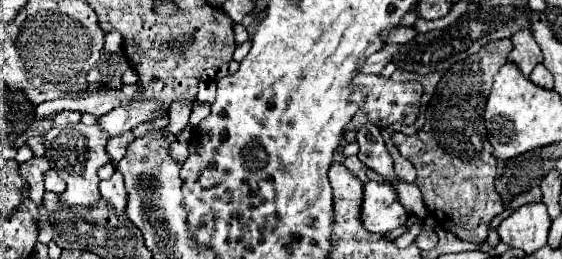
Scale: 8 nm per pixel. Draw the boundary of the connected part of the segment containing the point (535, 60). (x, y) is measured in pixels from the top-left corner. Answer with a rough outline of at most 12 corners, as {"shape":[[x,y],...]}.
{"shape":[[530,30],[512,34],[508,60],[524,76],[542,62]]}

